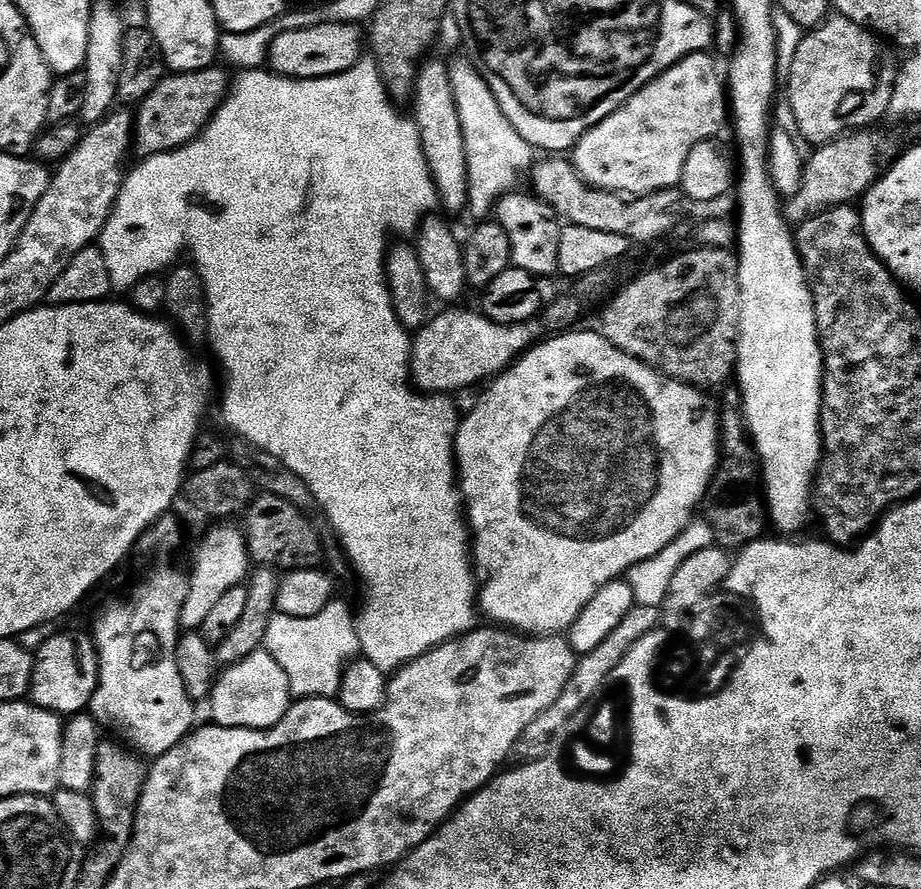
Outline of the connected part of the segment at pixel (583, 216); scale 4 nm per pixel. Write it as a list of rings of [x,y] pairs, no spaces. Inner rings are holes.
[[[544,158],[544,160],[531,169],[531,191],[540,199],[545,200],[554,209],[561,221],[574,226],[586,226],[589,230],[606,230],[609,234],[622,234],[622,238],[631,240],[633,245],[656,244],[663,236],[668,236],[684,220],[688,212],[689,201],[679,187],[667,188],[651,192],[645,196],[627,197],[618,192],[607,192],[601,188],[592,188],[578,174],[575,164],[568,158]]]

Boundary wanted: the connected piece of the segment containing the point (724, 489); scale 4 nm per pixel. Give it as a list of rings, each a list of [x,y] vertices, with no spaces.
[[[739,391],[726,393],[724,404],[728,409],[720,412],[720,467],[712,476],[712,484],[702,505],[702,516],[712,527],[717,545],[728,550],[739,550],[765,535],[766,501],[762,491],[760,458],[748,435],[748,424],[740,409]]]

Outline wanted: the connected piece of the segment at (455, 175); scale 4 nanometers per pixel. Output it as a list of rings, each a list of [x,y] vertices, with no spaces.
[[[425,59],[416,79],[414,119],[422,138],[422,150],[428,169],[436,182],[436,194],[442,208],[448,212],[464,212],[468,207],[468,176],[466,146],[463,145],[462,125],[455,105],[449,65],[440,60]]]

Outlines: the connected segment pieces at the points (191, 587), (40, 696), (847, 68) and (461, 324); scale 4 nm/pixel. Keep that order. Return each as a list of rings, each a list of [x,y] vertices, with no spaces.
[[[220,522],[204,536],[200,549],[196,552],[197,568],[190,572],[186,602],[180,611],[180,627],[184,630],[200,630],[209,611],[217,604],[218,598],[232,587],[243,585],[250,575],[250,557],[248,542],[243,531],[227,528],[227,523]]]
[[[84,632],[69,636],[52,636],[40,649],[35,649],[34,674],[32,675],[31,703],[64,718],[83,713],[100,680],[100,658],[96,655],[96,641]]]
[[[832,14],[820,27],[811,29],[805,36],[808,37],[797,46],[792,65],[788,68],[788,104],[801,134],[812,146],[828,144],[839,136],[867,129],[875,120],[889,115],[898,60],[892,57],[893,49],[877,33],[850,22],[845,16]]]
[[[452,306],[444,311],[448,312],[440,312],[437,316],[435,313],[428,323],[415,333],[412,340],[410,380],[419,391],[425,394],[456,394],[452,392],[458,391],[459,388],[468,388],[479,380],[487,381],[489,378],[495,378],[541,339],[539,323],[536,322],[499,324],[479,311],[463,312],[460,306]]]

